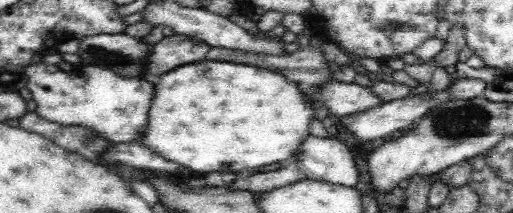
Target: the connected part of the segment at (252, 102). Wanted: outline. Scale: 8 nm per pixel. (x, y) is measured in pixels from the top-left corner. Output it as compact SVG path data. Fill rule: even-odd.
M205 59L173 68L156 79L159 79L159 81L153 81L153 84L155 84L155 99L152 101L152 105L149 106L148 111L149 135L145 137L145 139L149 139L149 143L143 141L143 145L153 147L153 151L157 151L157 155L165 155L165 159L173 159L173 163L181 163L181 167L185 168L186 171L195 171L197 174L202 175L207 175L213 171L238 174L241 170L255 170L273 163L288 162L301 145L303 139L311 135L308 131L309 123L311 119L316 118L316 109L310 105L310 101L306 99L305 92L301 90L299 84L289 80L283 72L273 68L245 63L233 65L229 61L209 61Z

